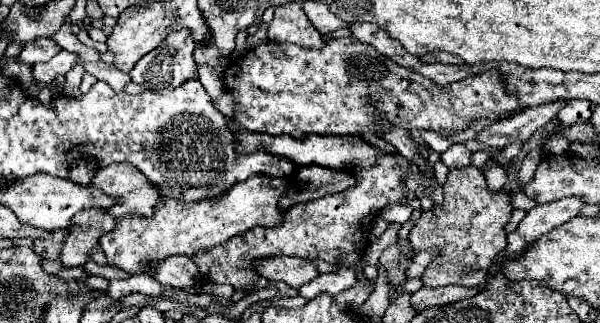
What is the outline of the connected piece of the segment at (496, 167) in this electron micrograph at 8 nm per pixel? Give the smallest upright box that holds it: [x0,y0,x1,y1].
[485,159,507,191]

